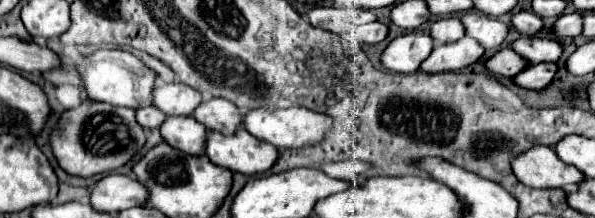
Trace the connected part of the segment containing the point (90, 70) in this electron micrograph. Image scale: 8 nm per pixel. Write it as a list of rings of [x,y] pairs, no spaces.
[[[96,50],[92,56],[86,56],[86,60],[78,64],[78,72],[82,74],[90,100],[126,106],[134,110],[152,104],[152,88],[156,84],[156,74],[148,66],[144,66],[142,60],[138,60],[126,50]]]

